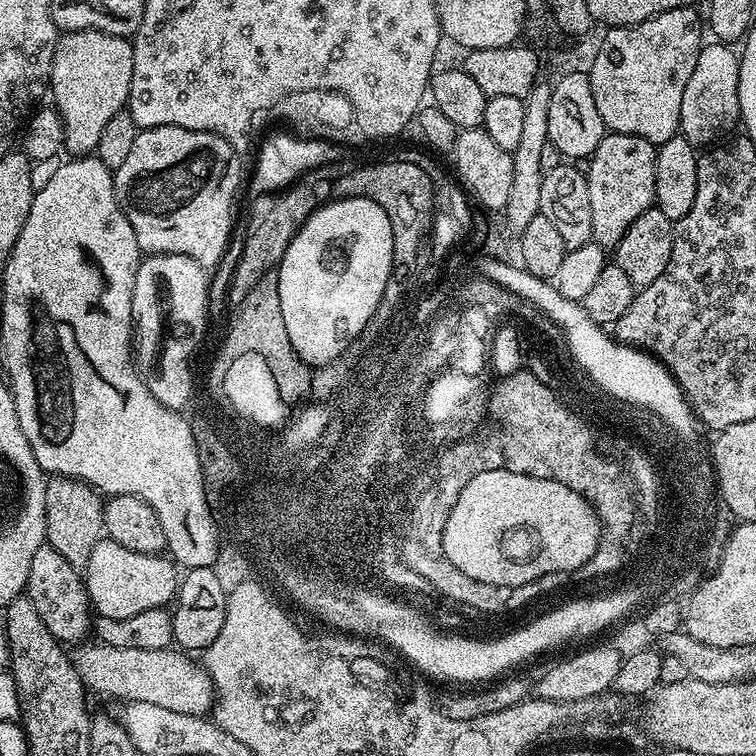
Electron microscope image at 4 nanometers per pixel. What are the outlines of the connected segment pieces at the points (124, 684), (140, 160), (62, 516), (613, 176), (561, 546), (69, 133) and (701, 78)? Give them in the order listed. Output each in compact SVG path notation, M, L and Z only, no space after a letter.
M84 642L71 653L72 664L78 670L81 682L89 693L105 692L119 702L154 702L154 706L166 706L178 714L204 716L214 708L212 680L199 663L191 660L189 653L175 647L162 650L134 650L131 646L110 646L99 642Z
M158 126L137 131L134 146L122 166L114 170L116 200L134 230L141 253L161 256L182 254L198 262L205 270L224 256L232 236L232 207L240 188L240 160L226 138L213 132L186 130L182 126Z
M53 475L46 490L46 542L70 566L82 570L88 565L90 550L101 539L104 526L105 501L101 493L83 480L72 480L69 476Z
M608 132L587 161L592 238L601 248L615 249L630 222L653 207L656 198L656 150L657 145L651 144L646 138Z
M505 468L488 469L485 472L478 473L476 477L472 477L466 482L465 488L458 494L457 502L443 521L443 559L453 563L462 574L468 575L471 580L477 580L483 584L502 586L506 589L520 588L523 584L535 583L539 574L546 570L548 564L577 564L578 558L586 558L586 550L592 548L592 528L589 525L587 517L581 516L578 498L573 495L574 491L569 488L560 487L558 484L553 484L546 478L532 477L526 474L514 474Z
M65 32L57 39L50 73L50 96L52 92L51 103L64 124L63 147L69 148L73 157L95 153L106 122L110 122L114 114L125 111L134 74L133 58L132 40L122 36L111 36L105 32Z
M719 42L705 43L698 54L694 74L682 90L682 114L680 115L680 132L693 146L712 146L720 139L723 132L740 124L740 107L738 106L738 70L740 57L729 45Z

